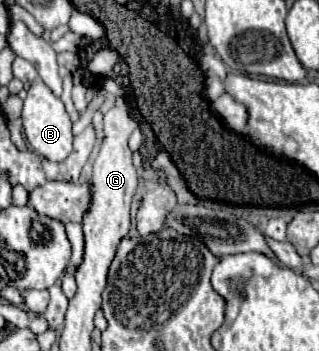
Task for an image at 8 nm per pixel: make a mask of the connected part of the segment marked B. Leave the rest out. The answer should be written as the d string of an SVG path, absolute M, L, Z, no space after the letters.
M36 80L28 88L28 96L24 100L24 110L22 110L22 122L28 144L36 154L60 162L72 152L72 120L64 108L64 102L58 96L54 96L52 90L42 80Z

